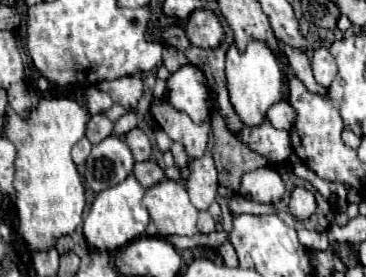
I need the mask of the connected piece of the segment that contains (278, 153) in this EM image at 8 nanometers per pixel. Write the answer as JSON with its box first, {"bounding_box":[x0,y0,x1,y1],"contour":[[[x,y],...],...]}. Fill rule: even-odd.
{"bounding_box":[235,118,291,164],"contour":[[[267,118],[259,126],[243,126],[235,136],[251,150],[267,156],[273,164],[283,164],[291,156],[289,132],[273,128]]]}

